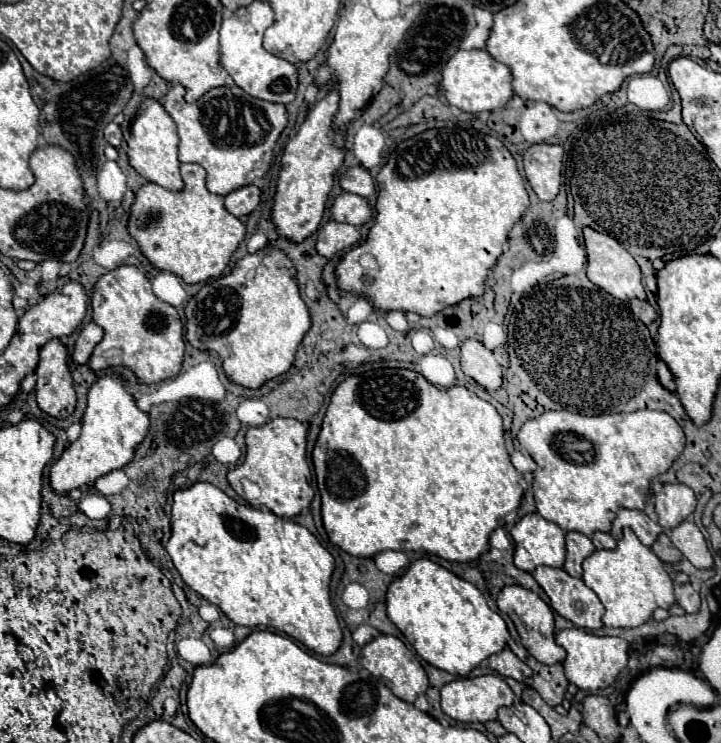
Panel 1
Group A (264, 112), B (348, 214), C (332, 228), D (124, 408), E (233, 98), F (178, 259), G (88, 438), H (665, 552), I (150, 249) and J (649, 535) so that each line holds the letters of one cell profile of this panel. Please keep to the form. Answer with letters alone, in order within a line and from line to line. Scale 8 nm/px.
A E
B
C
D G
F I
H
J

